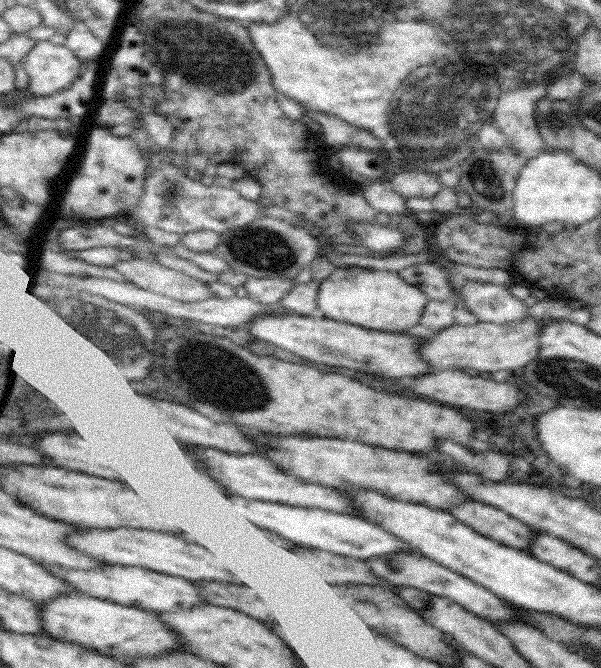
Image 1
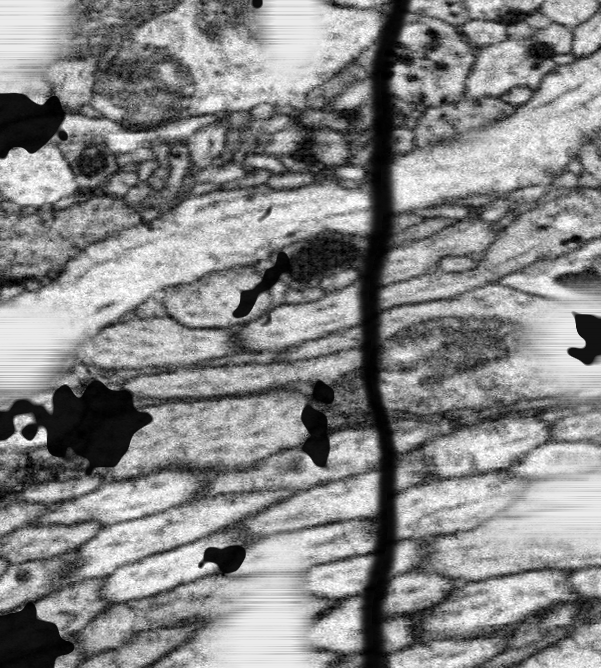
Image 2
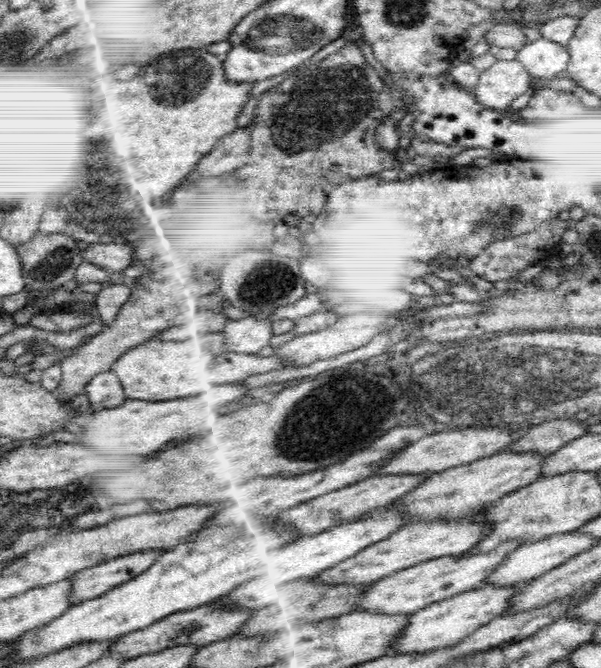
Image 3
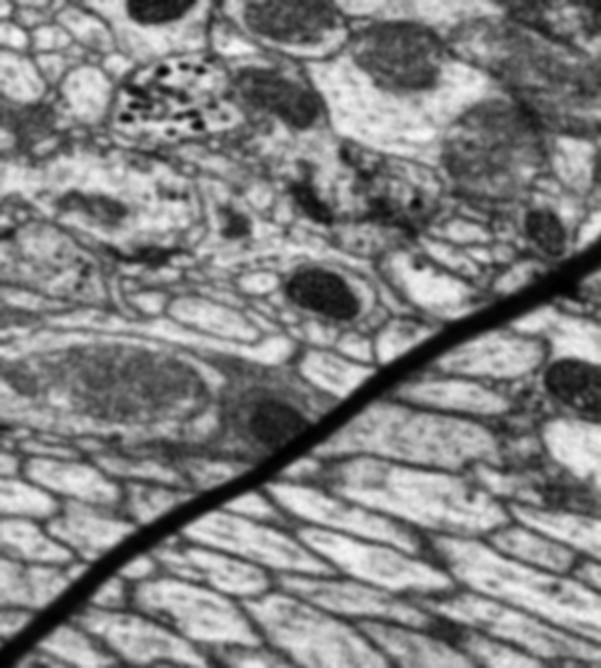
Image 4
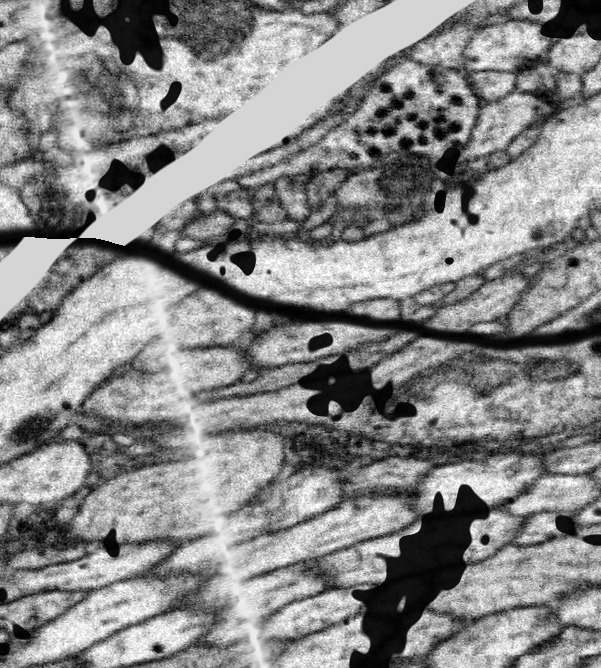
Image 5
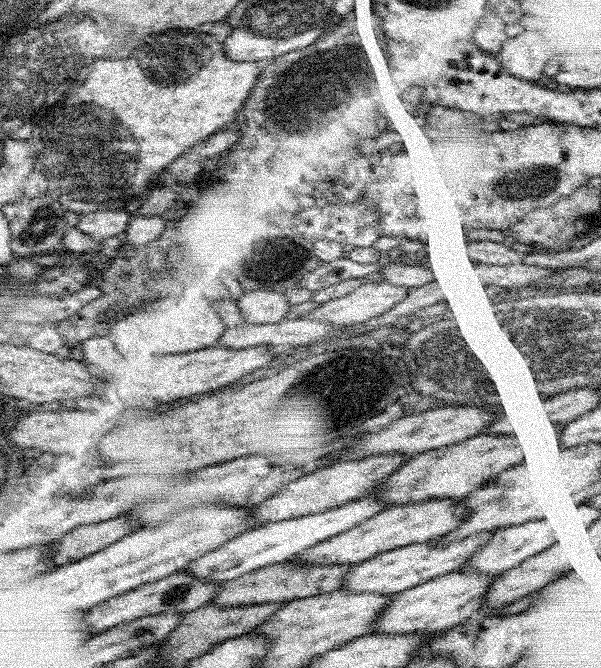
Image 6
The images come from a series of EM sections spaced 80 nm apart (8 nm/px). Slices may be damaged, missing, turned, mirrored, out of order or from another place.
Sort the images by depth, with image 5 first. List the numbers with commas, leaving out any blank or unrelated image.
5, 2, 4, 1, 6, 3

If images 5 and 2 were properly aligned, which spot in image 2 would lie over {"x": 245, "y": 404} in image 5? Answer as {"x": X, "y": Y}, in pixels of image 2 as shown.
{"x": 260, "y": 375}

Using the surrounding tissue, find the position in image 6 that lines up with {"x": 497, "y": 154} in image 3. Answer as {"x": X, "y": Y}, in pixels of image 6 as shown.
{"x": 527, "y": 120}

